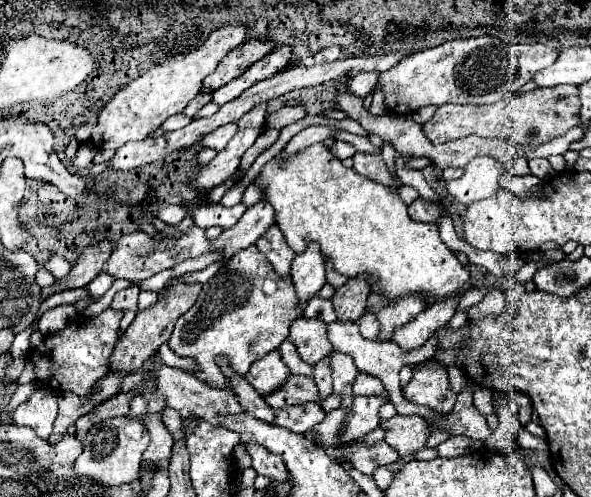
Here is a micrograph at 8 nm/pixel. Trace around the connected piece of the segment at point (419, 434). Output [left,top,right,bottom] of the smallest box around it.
[380,415,430,457]

